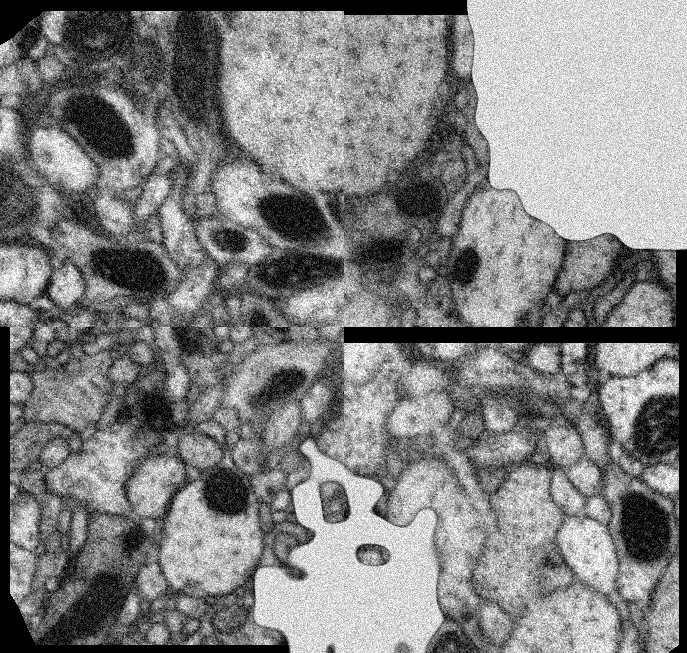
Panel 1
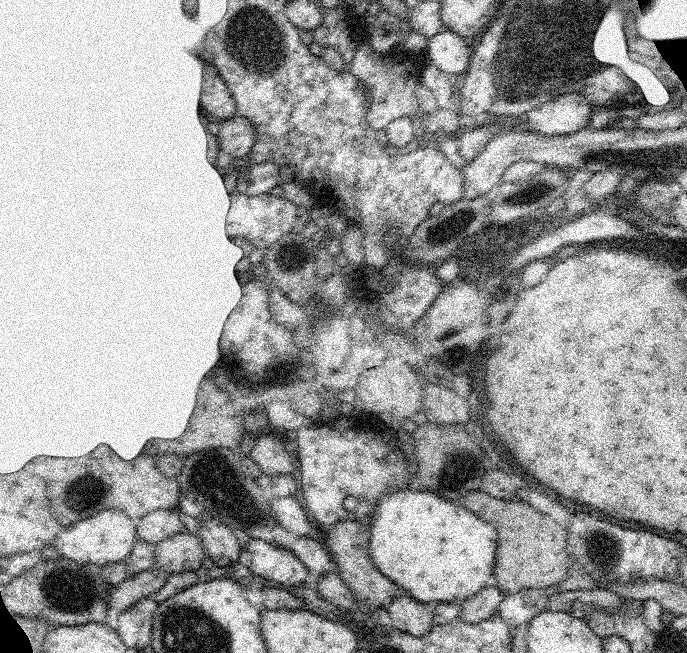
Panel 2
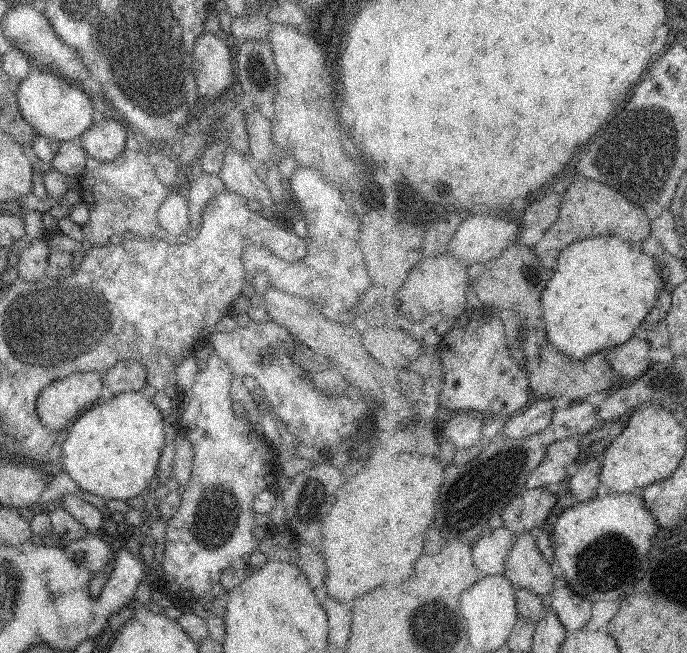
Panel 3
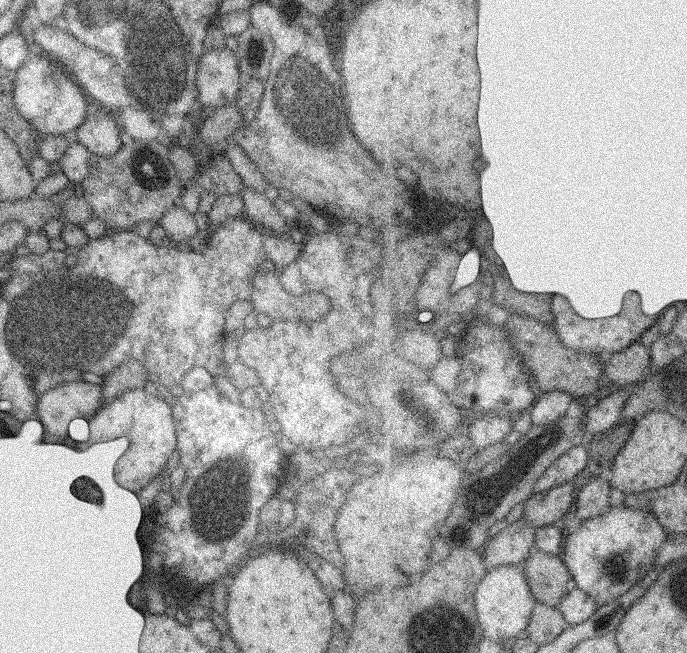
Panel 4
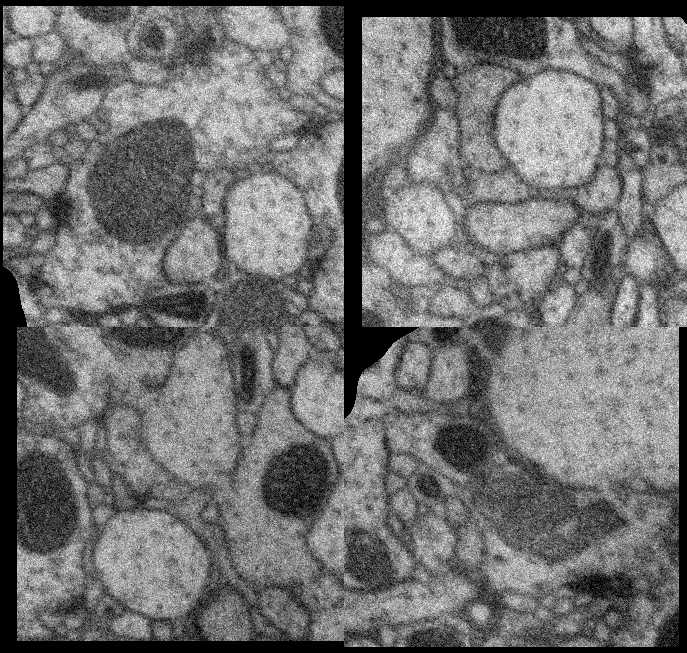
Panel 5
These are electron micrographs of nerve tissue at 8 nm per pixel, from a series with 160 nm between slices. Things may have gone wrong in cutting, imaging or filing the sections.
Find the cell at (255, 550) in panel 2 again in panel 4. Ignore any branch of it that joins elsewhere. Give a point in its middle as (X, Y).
(569, 466)

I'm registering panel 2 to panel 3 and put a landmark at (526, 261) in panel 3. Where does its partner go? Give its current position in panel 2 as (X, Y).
(459, 483)

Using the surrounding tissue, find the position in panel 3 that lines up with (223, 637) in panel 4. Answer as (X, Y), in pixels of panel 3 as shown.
(225, 638)

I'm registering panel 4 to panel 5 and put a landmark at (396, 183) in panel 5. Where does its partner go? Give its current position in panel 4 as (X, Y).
(475, 229)

